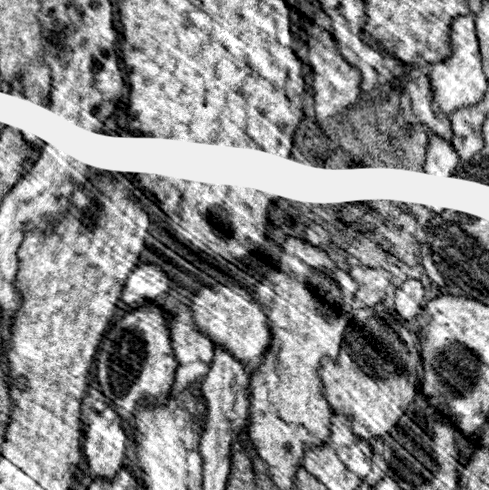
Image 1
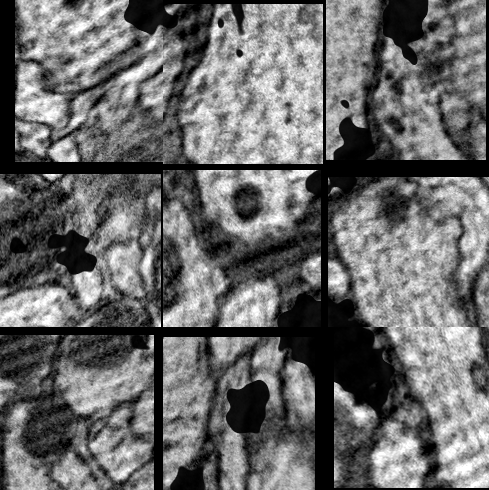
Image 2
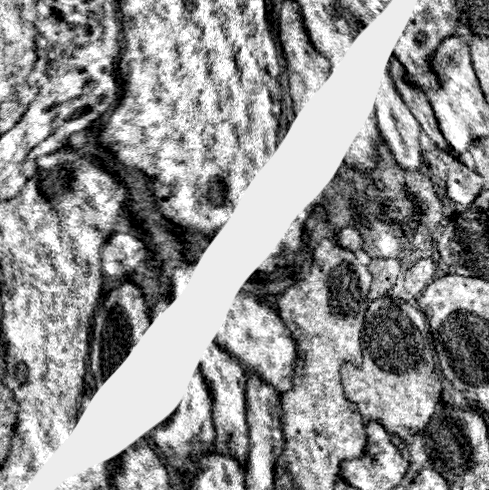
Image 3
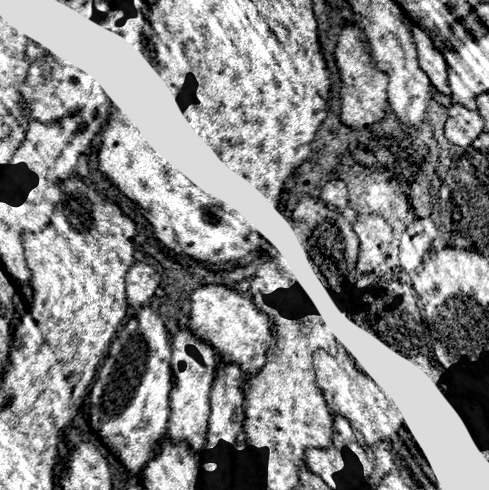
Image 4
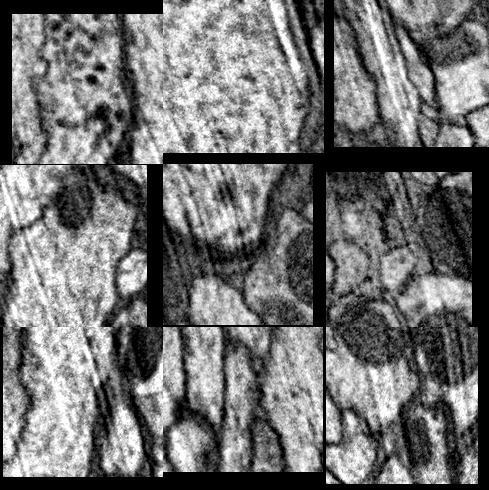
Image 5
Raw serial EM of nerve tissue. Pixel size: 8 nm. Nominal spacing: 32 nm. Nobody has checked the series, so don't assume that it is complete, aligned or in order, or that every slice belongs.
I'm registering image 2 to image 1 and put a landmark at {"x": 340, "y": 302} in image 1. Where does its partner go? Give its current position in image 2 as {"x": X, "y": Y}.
{"x": 156, "y": 291}

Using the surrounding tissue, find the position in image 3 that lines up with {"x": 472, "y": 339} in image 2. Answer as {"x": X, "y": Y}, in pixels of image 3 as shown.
{"x": 16, "y": 340}

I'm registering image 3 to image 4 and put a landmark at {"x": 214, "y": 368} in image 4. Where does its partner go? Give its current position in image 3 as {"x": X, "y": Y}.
{"x": 247, "y": 390}

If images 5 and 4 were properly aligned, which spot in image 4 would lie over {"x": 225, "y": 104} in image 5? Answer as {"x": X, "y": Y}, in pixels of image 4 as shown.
{"x": 244, "y": 109}

